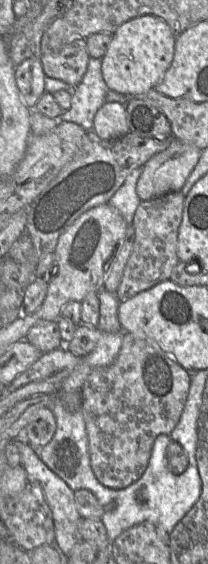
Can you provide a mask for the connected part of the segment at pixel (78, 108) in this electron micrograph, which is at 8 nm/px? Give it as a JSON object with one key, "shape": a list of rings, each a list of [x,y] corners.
{"shape":[[[90,58],[85,75],[72,91],[70,109],[55,119],[76,123],[85,131],[92,131],[94,117],[105,103],[108,91],[101,71],[101,59]]]}

